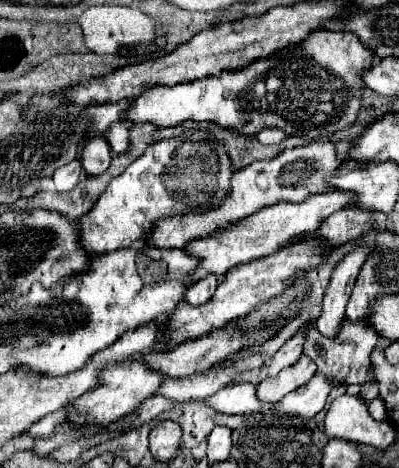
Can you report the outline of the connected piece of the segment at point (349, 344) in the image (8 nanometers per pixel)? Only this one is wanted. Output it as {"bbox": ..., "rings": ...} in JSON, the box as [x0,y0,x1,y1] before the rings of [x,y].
{"bbox":[303,318,379,403],"rings":[[[347,318],[339,326],[341,328],[337,330],[337,336],[333,338],[333,342],[331,342],[331,338],[323,336],[315,326],[309,326],[305,330],[303,352],[309,358],[313,358],[313,362],[317,364],[317,372],[333,378],[335,386],[359,384],[361,386],[360,396],[366,403],[370,403],[378,397],[379,393],[378,382],[369,377],[369,370],[371,370],[371,358],[369,356],[377,348],[377,342],[379,342],[377,332],[373,332],[373,328],[369,328],[369,324],[351,322]]]}

